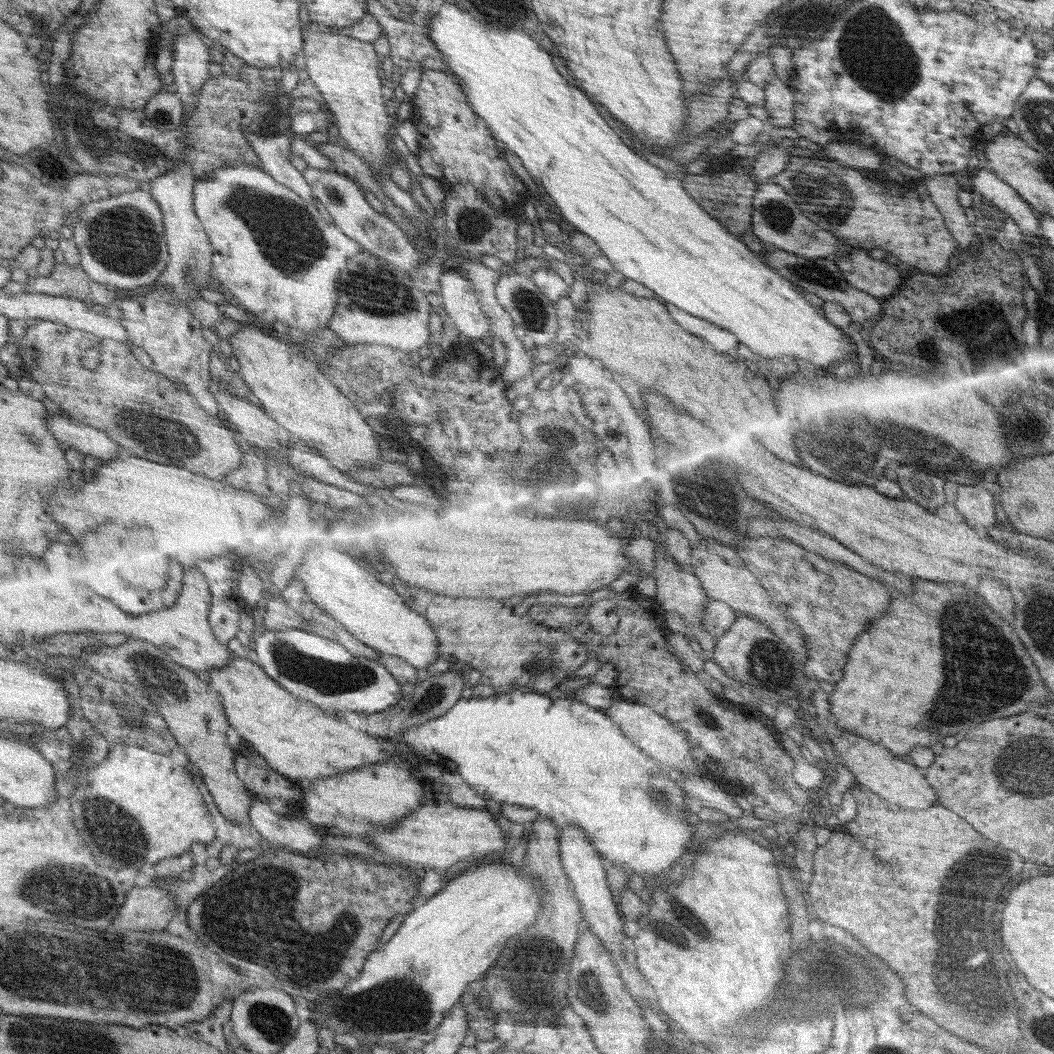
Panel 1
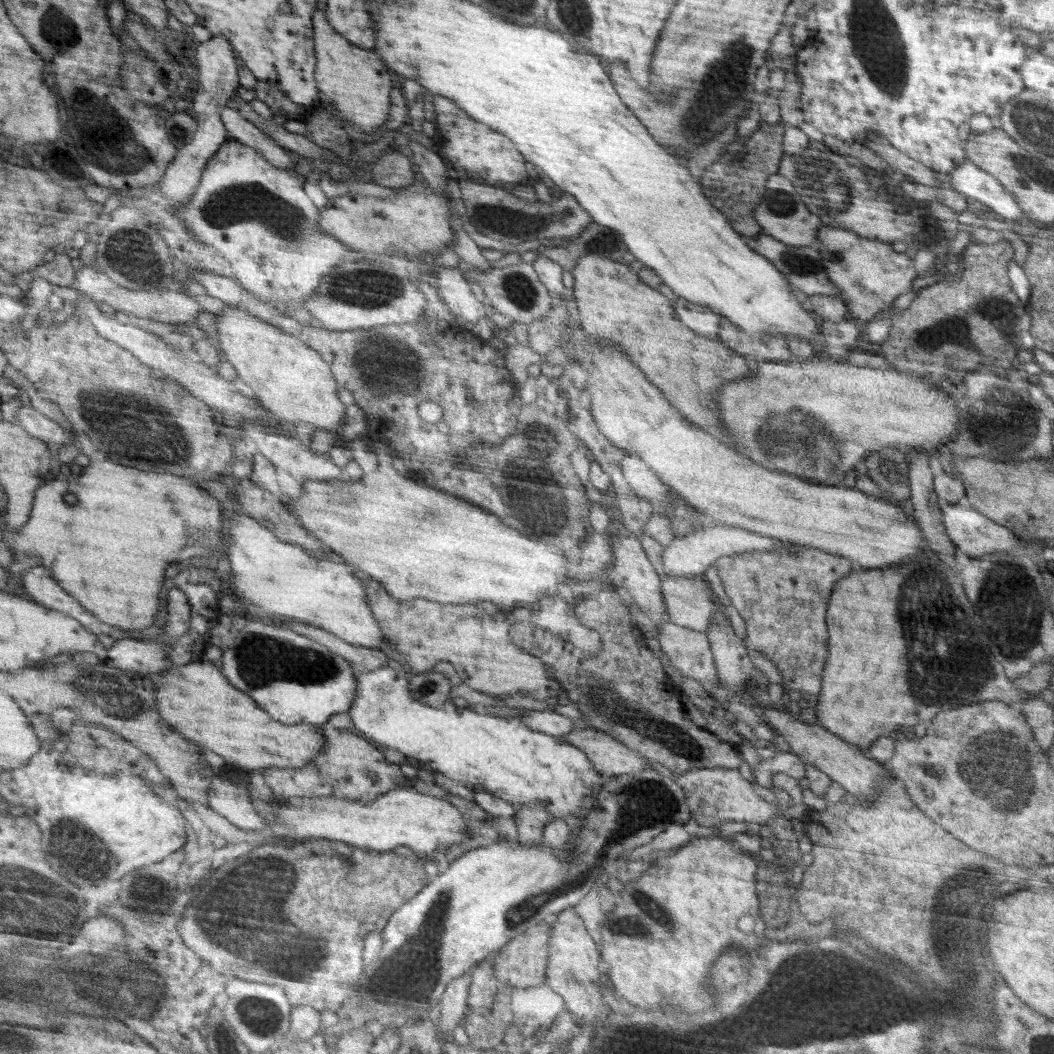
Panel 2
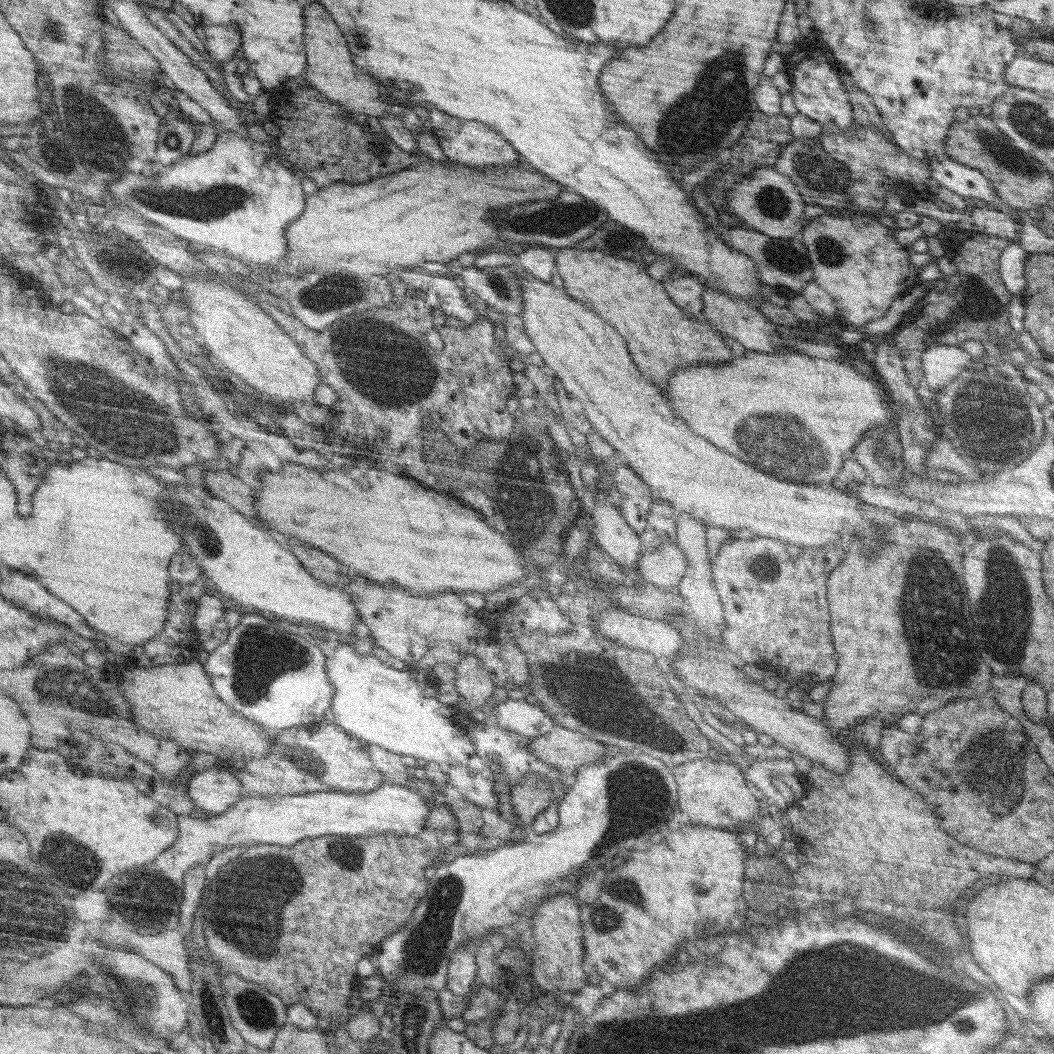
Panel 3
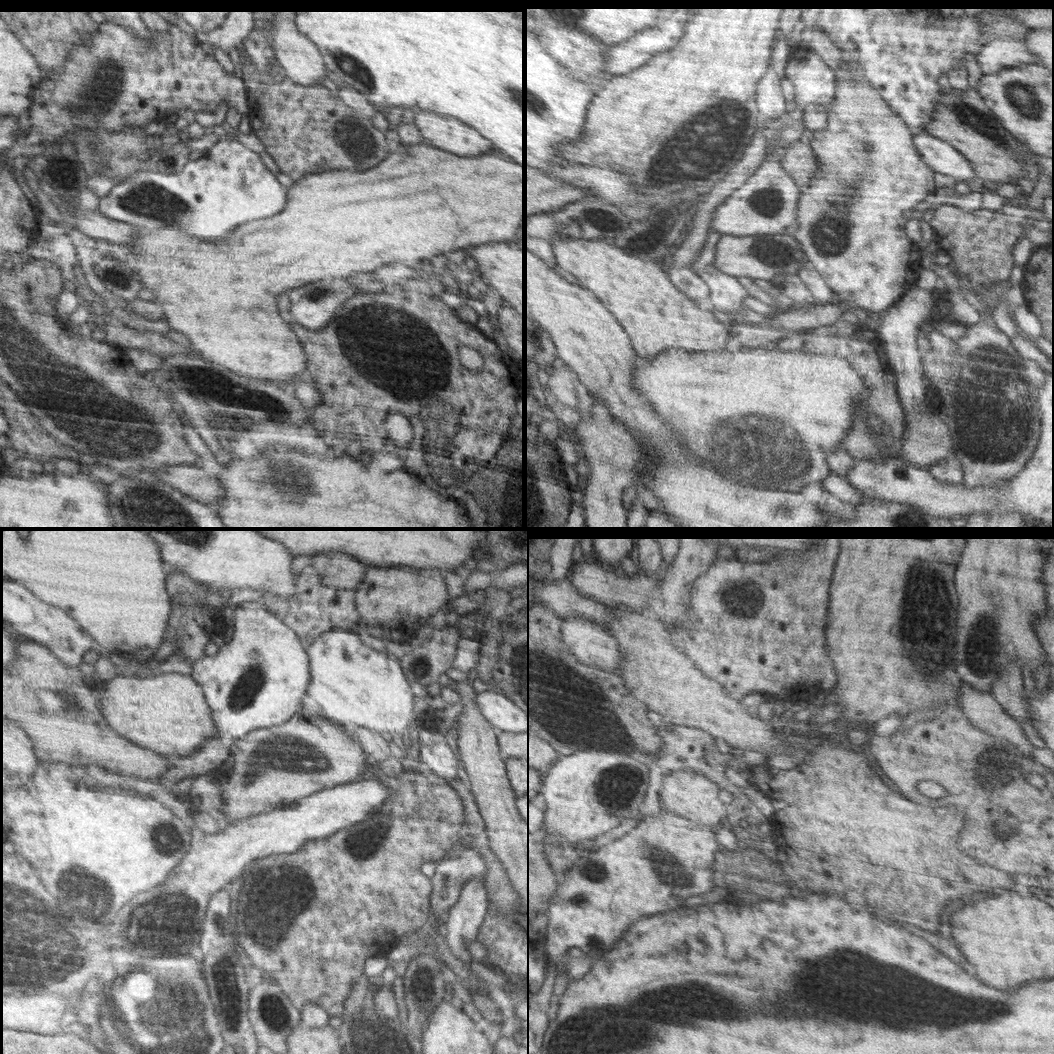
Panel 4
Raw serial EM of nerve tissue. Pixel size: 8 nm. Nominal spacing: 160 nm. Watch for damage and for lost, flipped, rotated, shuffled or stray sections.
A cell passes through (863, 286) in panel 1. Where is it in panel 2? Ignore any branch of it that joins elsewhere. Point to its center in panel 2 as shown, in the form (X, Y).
(870, 276)

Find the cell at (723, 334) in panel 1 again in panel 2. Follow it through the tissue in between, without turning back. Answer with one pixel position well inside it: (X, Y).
(702, 319)

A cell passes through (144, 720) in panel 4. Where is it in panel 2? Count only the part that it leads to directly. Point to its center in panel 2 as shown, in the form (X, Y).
(197, 700)

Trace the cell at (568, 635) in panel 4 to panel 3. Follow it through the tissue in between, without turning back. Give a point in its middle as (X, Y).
(633, 632)

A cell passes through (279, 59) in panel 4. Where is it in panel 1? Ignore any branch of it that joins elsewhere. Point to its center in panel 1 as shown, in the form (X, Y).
(345, 69)

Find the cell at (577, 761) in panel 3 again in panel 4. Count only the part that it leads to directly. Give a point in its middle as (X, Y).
(534, 752)

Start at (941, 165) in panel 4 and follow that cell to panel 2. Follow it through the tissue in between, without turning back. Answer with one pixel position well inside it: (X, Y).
(972, 182)

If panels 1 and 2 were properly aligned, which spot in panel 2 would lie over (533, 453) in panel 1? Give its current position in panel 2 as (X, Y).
(528, 449)

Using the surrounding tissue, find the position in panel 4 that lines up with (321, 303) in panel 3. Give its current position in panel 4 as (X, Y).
(327, 298)

